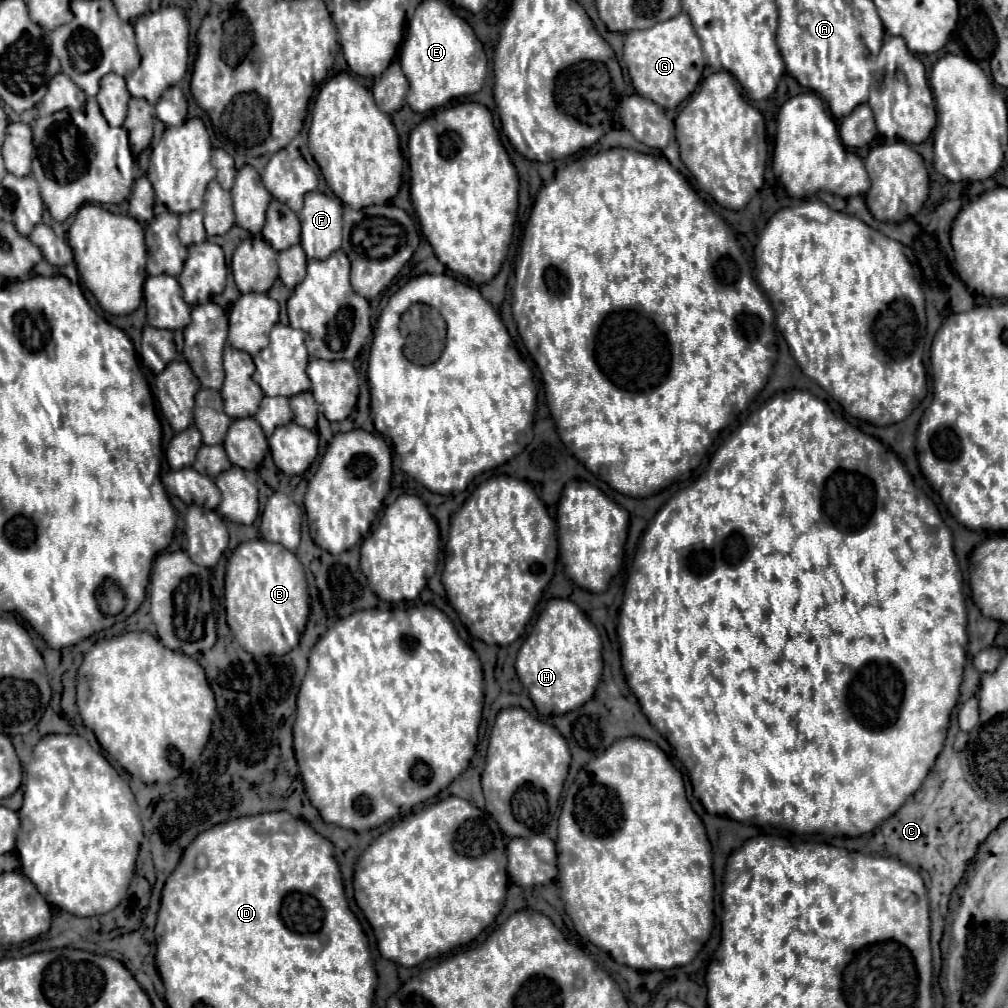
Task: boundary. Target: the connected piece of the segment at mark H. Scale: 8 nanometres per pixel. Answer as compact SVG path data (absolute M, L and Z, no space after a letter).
M551 599L517 653L515 671L541 715L565 715L587 703L601 679L601 637L589 617L567 599Z

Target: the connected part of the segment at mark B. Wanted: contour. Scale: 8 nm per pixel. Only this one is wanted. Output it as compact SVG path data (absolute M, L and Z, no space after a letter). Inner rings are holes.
M263 539L241 543L227 563L225 611L231 633L251 655L285 655L296 647L309 617L309 593L295 553Z

